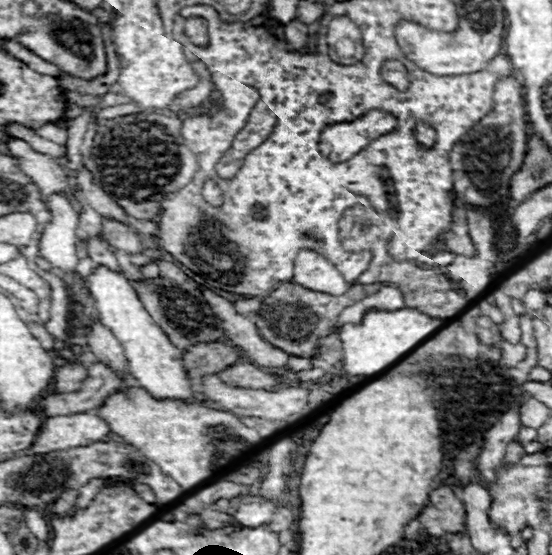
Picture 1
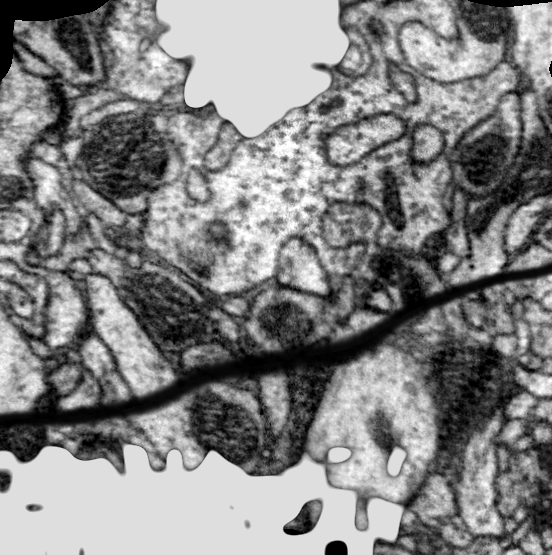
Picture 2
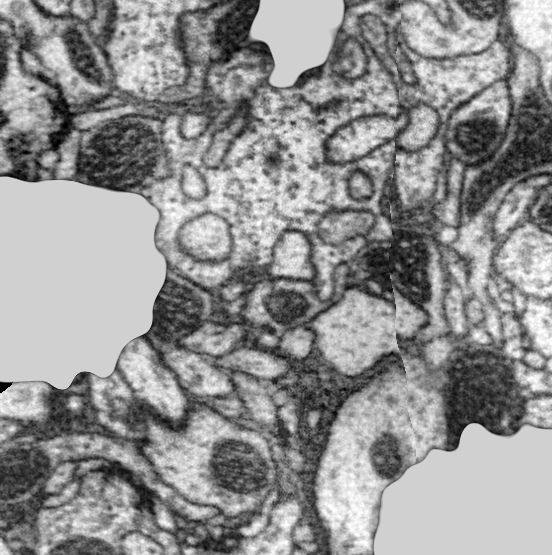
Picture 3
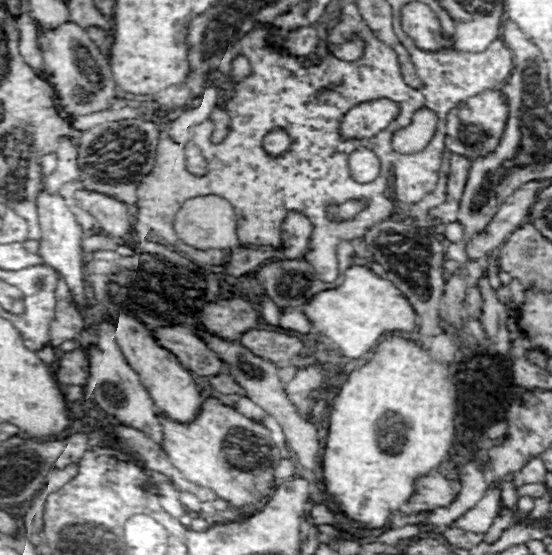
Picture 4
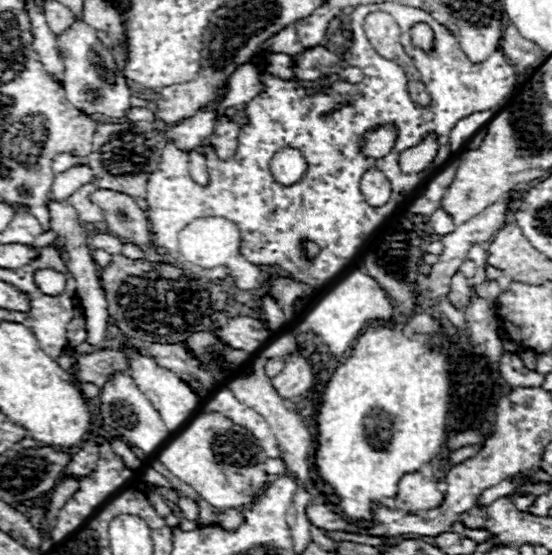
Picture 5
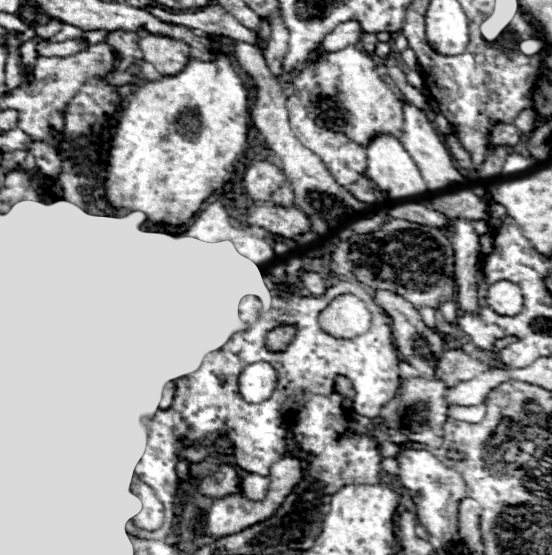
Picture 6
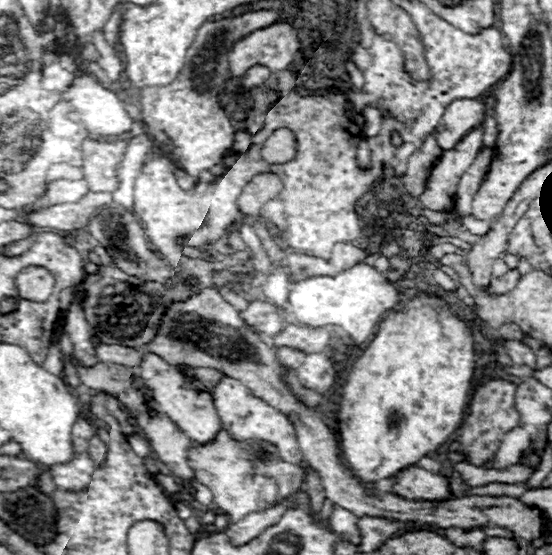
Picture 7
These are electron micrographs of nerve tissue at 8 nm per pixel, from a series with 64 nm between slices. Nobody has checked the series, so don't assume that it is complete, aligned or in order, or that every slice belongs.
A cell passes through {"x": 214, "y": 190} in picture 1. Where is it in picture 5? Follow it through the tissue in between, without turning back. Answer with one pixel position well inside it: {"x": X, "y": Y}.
{"x": 199, "y": 174}

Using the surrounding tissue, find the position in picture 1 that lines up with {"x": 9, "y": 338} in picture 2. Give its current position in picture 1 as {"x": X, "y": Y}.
{"x": 19, "y": 337}

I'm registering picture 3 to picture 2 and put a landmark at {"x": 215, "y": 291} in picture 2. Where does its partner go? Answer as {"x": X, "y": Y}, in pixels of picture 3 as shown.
{"x": 210, "y": 284}

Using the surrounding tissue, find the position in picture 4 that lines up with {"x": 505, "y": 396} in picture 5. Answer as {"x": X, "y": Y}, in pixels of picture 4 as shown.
{"x": 515, "y": 394}

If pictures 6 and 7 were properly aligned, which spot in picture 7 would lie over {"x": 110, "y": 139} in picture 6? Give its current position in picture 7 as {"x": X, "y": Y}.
{"x": 468, "y": 392}

